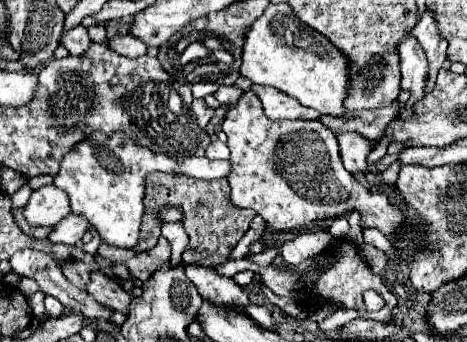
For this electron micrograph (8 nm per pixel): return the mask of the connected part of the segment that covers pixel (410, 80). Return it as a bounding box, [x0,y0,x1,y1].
[398,34,426,119]

